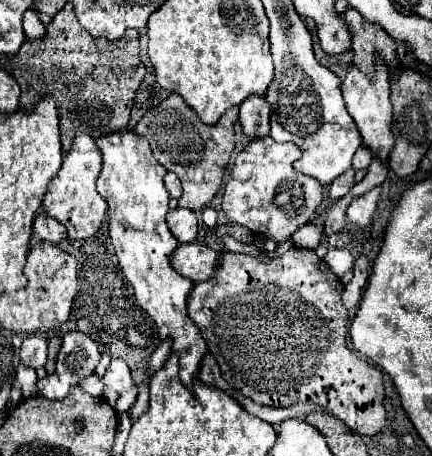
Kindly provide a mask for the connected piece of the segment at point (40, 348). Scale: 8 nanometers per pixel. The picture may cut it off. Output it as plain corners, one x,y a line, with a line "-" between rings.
30,334
24,338
20,348
20,360
24,366
40,368
46,364
46,338
40,334

